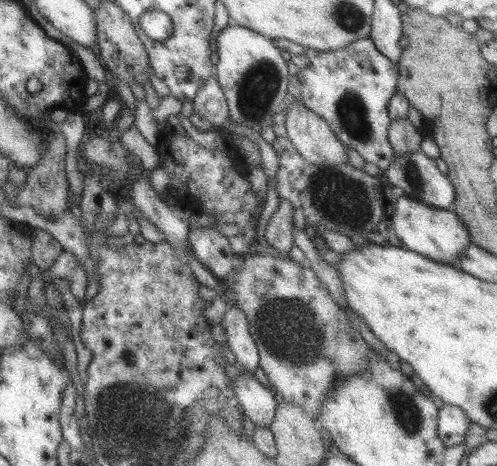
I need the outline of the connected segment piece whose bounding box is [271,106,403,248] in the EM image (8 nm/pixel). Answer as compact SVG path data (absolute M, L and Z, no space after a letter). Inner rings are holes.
M283 106L283 109L272 118L271 124L275 134L271 146L278 158L278 170L274 180L279 198L288 200L294 209L299 208L305 222L316 230L321 230L321 228L325 228L327 231L335 230L347 237L357 233L367 237L370 243L403 248L403 244L394 234L393 224L391 224L393 207L391 200L387 200L383 193L388 185L382 176L370 176L363 170L355 172L354 176L349 176L331 168L322 168L322 166L305 161L287 138L285 114Z

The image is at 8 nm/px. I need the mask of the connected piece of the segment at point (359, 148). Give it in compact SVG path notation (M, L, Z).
M369 37L355 40L334 51L306 48L303 55L309 63L296 74L301 103L329 125L342 145L355 150L364 162L375 164L382 173L396 157L387 140L391 121L387 106L396 92L396 64L379 53Z

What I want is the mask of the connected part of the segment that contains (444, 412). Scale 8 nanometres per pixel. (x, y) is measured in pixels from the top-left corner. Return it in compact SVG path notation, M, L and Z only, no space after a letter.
M443 403L437 413L437 438L444 447L464 443L465 432L471 423L461 408Z

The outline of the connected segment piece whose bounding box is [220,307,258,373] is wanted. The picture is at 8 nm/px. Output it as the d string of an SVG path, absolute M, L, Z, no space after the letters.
M236 307L227 308L220 324L236 366L250 373L255 371L258 367L257 347L249 335L249 325L243 312Z

